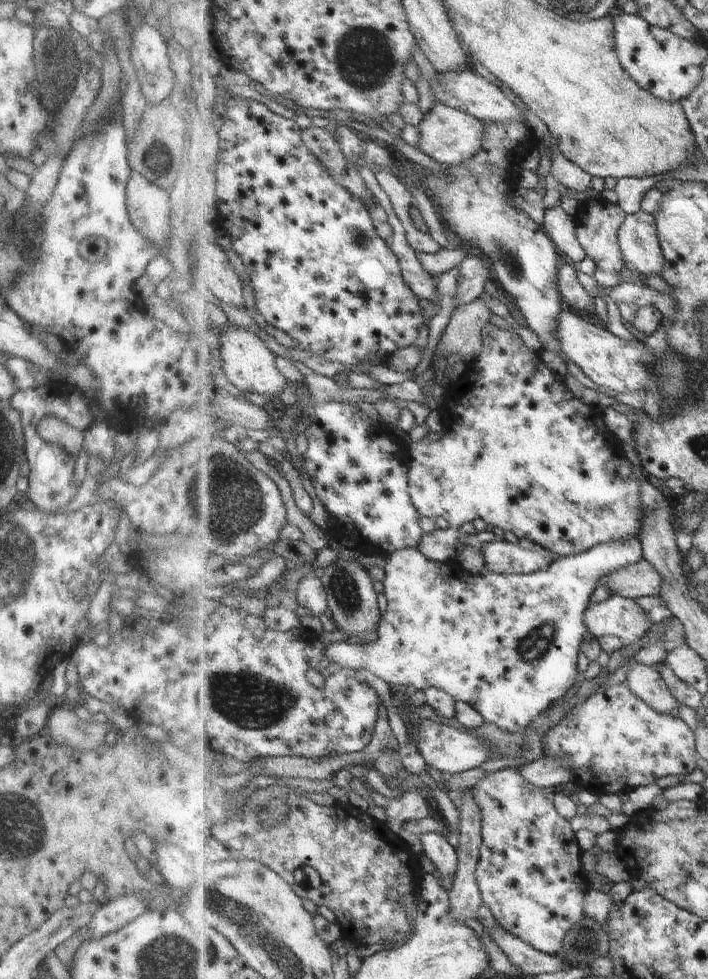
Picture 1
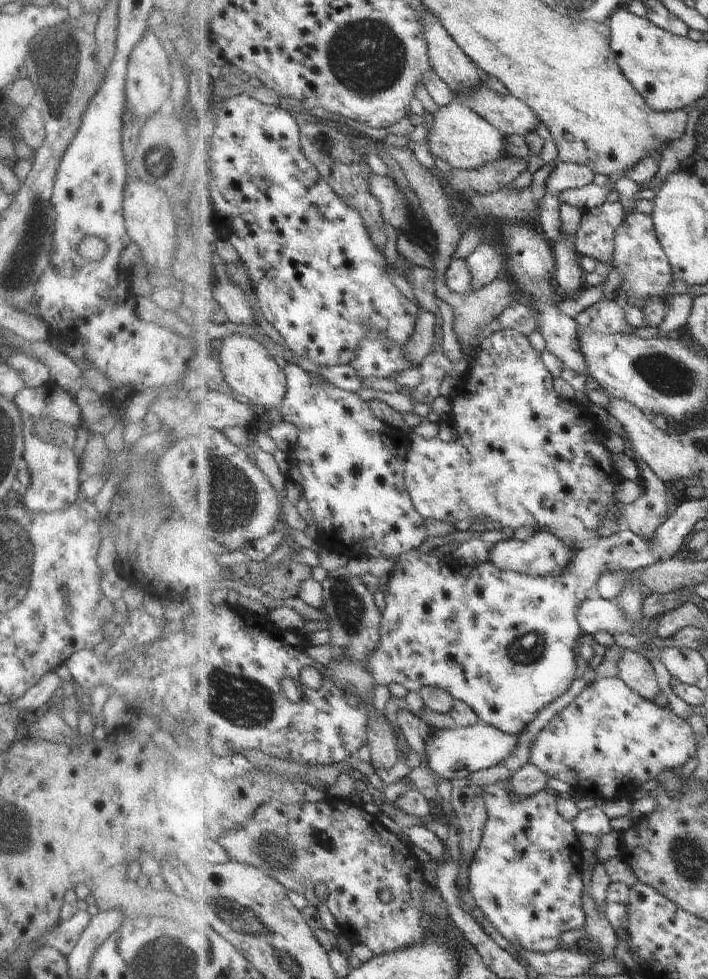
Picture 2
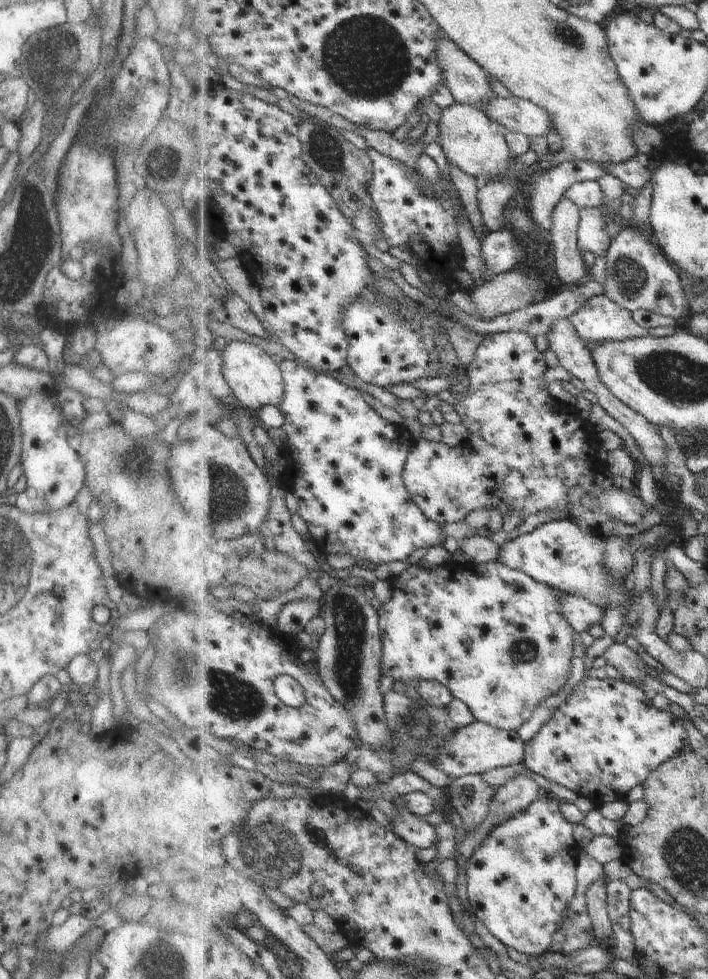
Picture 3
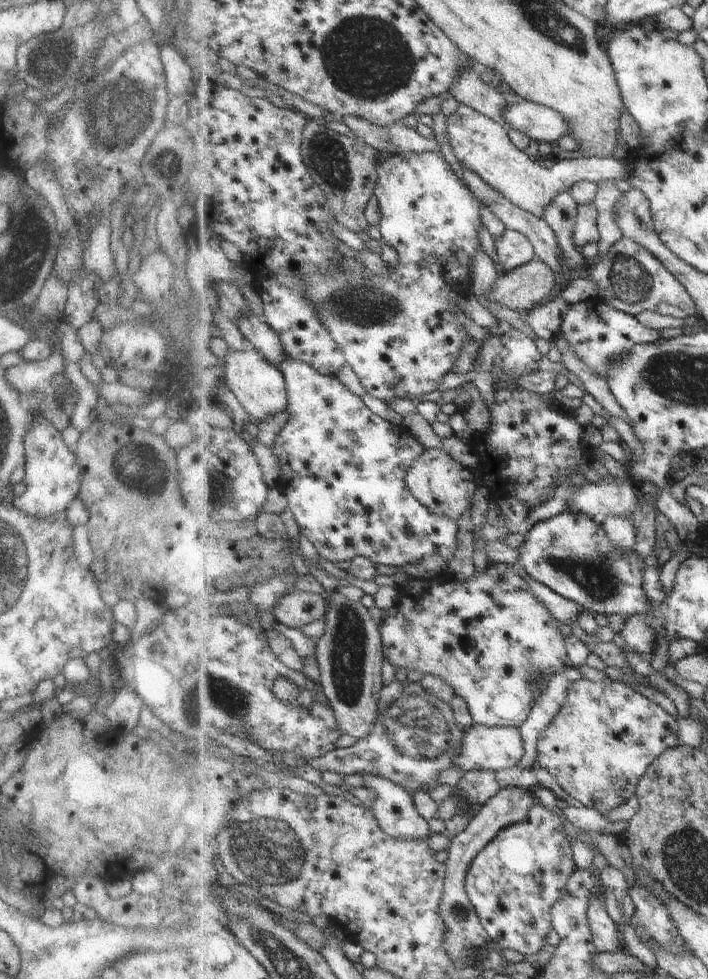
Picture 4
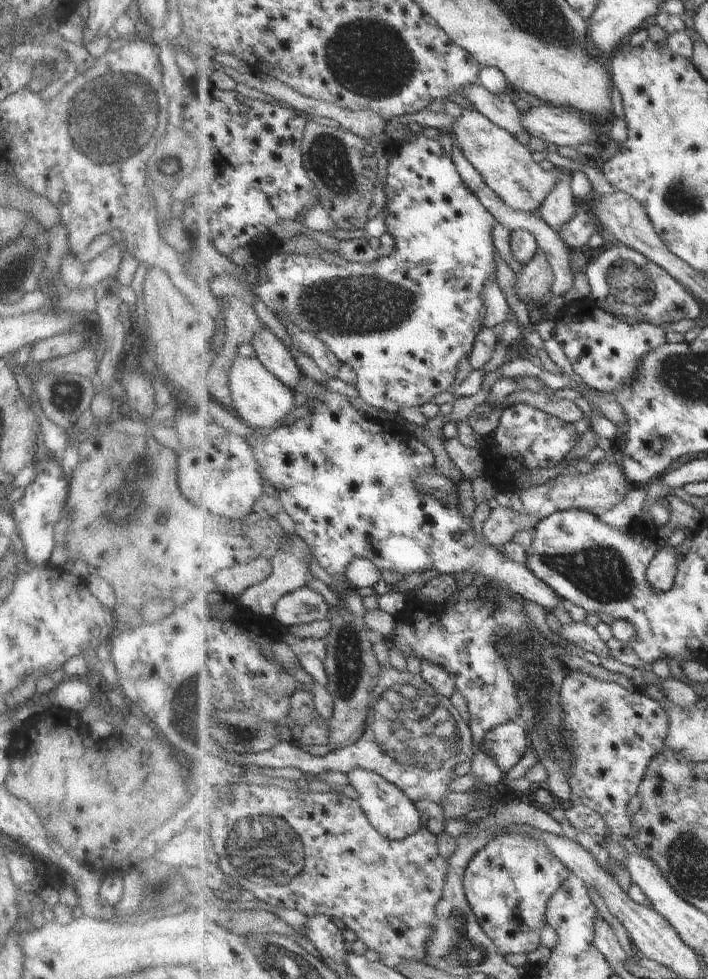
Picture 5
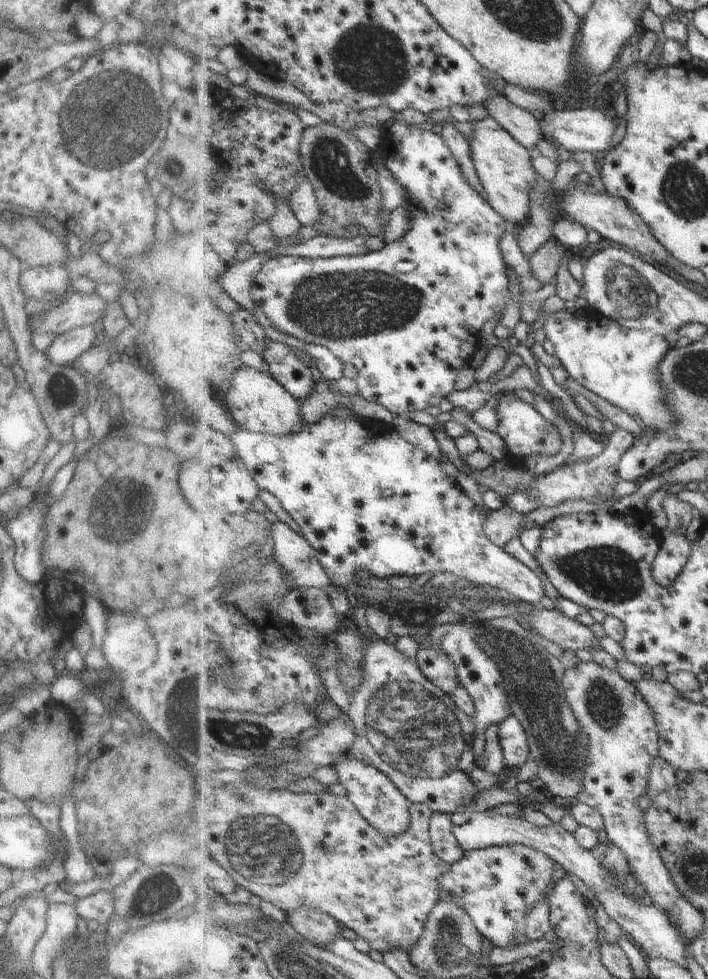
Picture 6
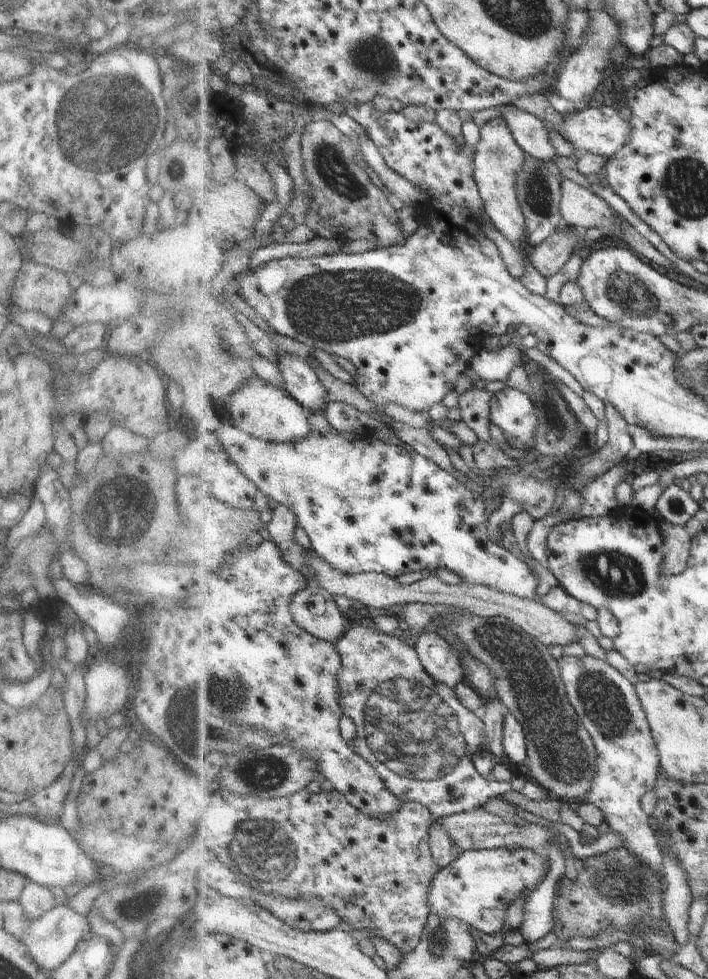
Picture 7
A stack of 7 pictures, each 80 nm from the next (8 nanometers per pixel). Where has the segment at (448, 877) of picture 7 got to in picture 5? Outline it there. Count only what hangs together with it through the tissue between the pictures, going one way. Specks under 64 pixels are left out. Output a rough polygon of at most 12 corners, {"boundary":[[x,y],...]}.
{"boundary":[[525,831],[467,865],[469,904],[503,954],[541,946],[573,875]]}

